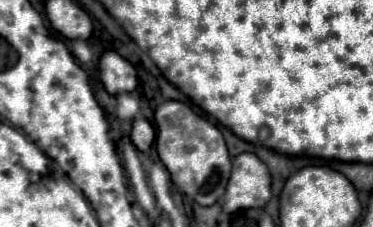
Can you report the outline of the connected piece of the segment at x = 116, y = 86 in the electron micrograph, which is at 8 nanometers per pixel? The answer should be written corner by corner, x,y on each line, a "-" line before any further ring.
113,50
103,52
99,58
99,68
101,68
101,82
109,94
115,96
121,92
135,90
137,86
135,68
117,52

